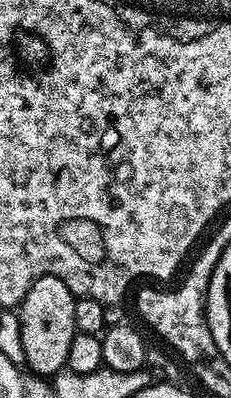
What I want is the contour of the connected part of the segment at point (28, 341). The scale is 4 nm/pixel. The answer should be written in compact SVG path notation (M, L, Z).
M45 275L28 289L24 301L17 308L20 341L26 358L25 366L39 377L53 377L65 368L68 345L72 345L74 329L74 300L76 296L60 281L60 277Z

